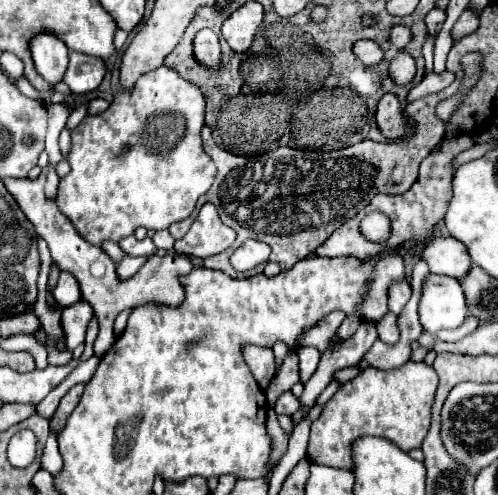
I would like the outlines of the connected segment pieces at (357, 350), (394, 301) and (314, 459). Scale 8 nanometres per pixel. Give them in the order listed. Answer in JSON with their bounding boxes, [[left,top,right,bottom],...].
[[300,322,378,408],[388,280,410,316],[308,360,438,468]]

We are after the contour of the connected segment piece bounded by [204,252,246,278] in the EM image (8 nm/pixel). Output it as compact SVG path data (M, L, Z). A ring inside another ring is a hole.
M222 252L222 254L216 254L216 256L208 256L208 258L204 258L204 266L206 266L206 268L222 270L222 272L226 272L226 274L232 276L232 278L242 278L242 276L246 276L246 274L240 274L240 272L236 272L236 270L232 268L230 256L232 256L232 252Z

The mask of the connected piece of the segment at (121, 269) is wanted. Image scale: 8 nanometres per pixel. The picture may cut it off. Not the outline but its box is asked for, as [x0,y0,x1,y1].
[116,256,148,278]

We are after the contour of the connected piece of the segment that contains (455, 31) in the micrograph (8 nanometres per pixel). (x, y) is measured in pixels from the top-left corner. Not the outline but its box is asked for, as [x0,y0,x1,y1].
[450,12,478,42]

